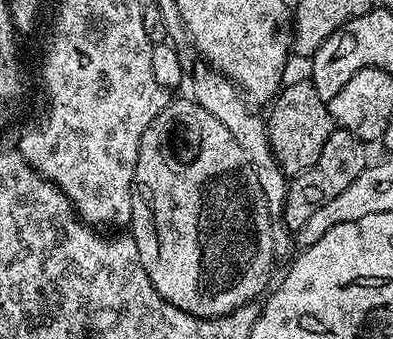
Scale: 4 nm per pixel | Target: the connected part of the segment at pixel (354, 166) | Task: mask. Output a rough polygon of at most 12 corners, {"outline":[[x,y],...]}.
{"outline":[[335,127],[290,181],[281,216],[302,229],[367,167],[367,142]]}

